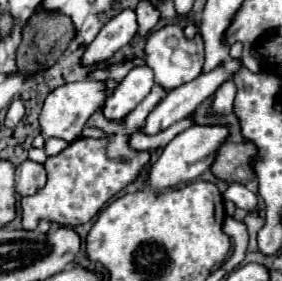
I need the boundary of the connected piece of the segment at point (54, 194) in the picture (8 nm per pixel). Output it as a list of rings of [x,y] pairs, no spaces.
[[[155,85],[153,93],[149,93],[131,113],[127,113],[127,119],[123,123],[111,123],[111,119],[103,119],[103,109],[95,111],[87,125],[97,127],[105,131],[105,137],[101,139],[77,139],[67,149],[63,149],[59,155],[47,157],[45,169],[47,169],[47,185],[39,189],[35,195],[23,197],[21,201],[21,215],[23,215],[23,229],[35,229],[39,219],[55,221],[65,227],[77,227],[81,223],[91,221],[101,207],[117,195],[121,189],[125,189],[129,183],[133,183],[141,169],[149,165],[151,155],[149,151],[137,151],[129,145],[129,139],[133,133],[139,133],[143,129],[143,123],[147,121],[147,115],[159,105],[159,101],[167,95],[163,87]]]

